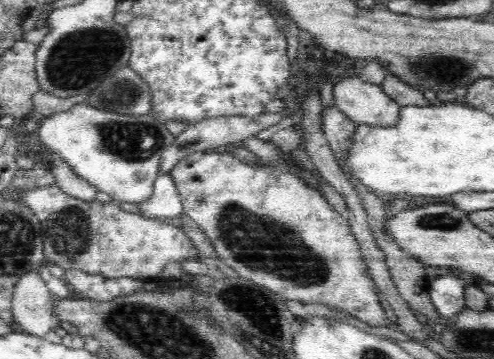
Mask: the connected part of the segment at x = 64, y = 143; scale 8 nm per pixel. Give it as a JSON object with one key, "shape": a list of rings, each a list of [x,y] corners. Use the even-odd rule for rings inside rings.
{"shape":[[[82,102],[67,111],[47,116],[37,128],[37,137],[43,147],[53,155],[60,155],[65,163],[85,181],[95,186],[103,196],[127,203],[139,203],[152,197],[154,181],[160,170],[161,154],[176,138],[167,130],[167,126],[154,113],[145,115],[121,115],[113,111],[99,109]]]}

